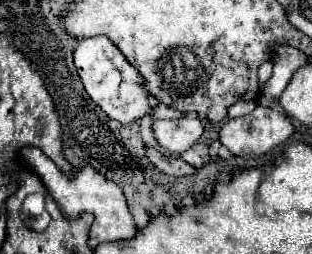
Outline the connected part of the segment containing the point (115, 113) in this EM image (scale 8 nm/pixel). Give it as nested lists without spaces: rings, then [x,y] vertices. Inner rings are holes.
[[[105,35],[77,41],[77,45],[73,49],[73,59],[75,59],[75,67],[83,81],[87,95],[111,119],[117,119],[119,123],[131,123],[131,121],[151,113],[153,107],[149,105],[149,95],[141,85],[141,75],[125,61],[121,51],[117,51],[117,47]]]

